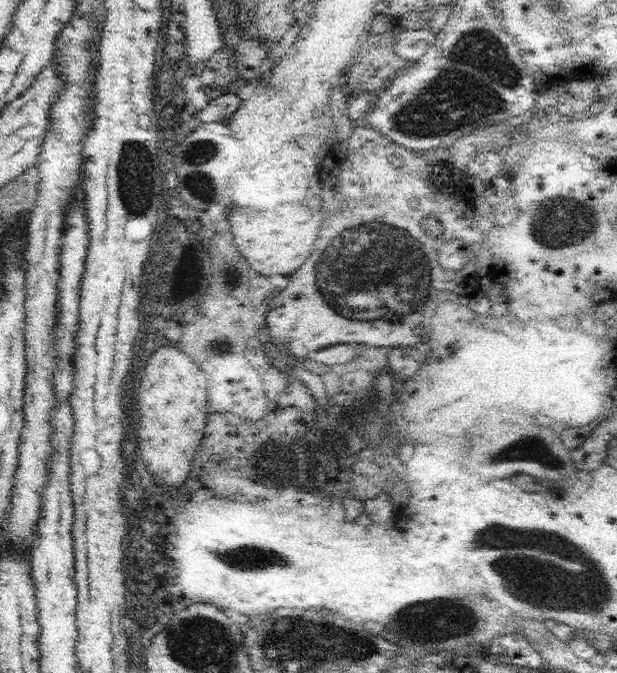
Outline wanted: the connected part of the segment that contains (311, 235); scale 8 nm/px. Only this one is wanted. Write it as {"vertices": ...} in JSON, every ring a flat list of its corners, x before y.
{"vertices":[[284,206,274,212,246,212,244,210,232,210,230,214,230,226,236,248,242,252,242,256,250,262,253,274,261,285,266,284,274,276,291,276,308,258,312,252,314,240,318,238,322,220,326,216,326,210,322,208,320,214,312,212,308,206]]}

